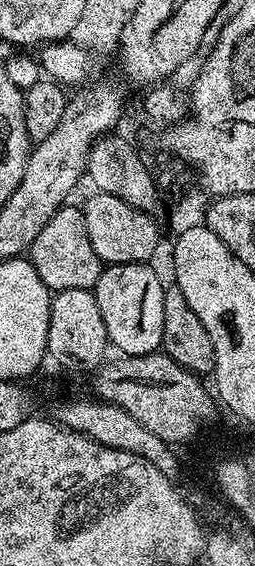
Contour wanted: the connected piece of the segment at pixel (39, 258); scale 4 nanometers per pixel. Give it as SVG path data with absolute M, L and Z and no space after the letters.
M64 205L59 208L45 229L37 233L37 241L29 248L31 264L37 269L37 277L45 281L52 293L65 289L92 290L103 272L104 264L97 257L93 244L89 242L89 229L85 229L85 217L78 206Z

